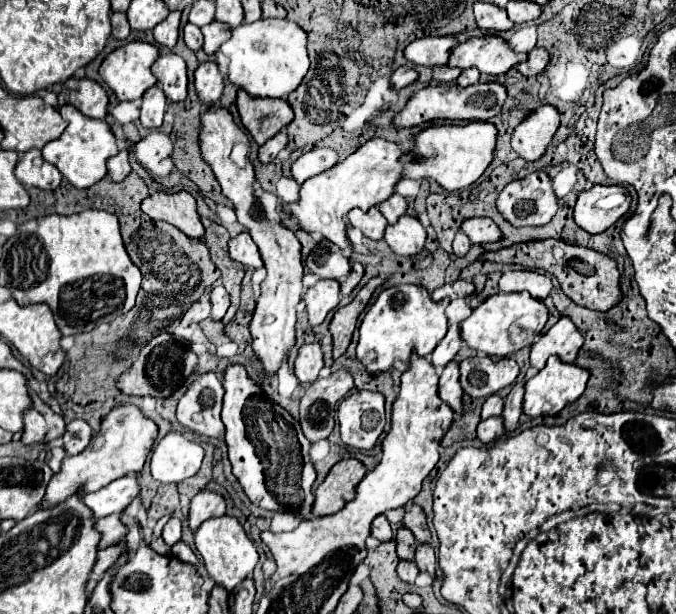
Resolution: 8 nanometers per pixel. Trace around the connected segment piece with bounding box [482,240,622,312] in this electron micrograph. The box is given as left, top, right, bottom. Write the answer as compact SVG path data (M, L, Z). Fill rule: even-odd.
M536 240L536 242L524 242L524 244L514 244L510 248L498 250L498 252L486 252L482 254L482 260L490 262L502 262L502 264L520 264L524 268L534 268L534 270L544 270L558 278L562 292L576 302L582 308L588 310L600 310L606 312L612 306L616 306L622 298L620 290L620 272L616 266L616 260L590 250L582 246L570 246L560 240ZM522 262L548 262L548 264L522 264Z

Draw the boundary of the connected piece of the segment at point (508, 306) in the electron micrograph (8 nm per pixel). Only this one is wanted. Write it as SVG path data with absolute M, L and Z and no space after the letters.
M526 292L518 294L494 294L484 300L464 322L462 322L462 340L488 356L510 356L526 346L532 346L536 338L542 334L542 328L548 320L548 308L544 302L534 300Z

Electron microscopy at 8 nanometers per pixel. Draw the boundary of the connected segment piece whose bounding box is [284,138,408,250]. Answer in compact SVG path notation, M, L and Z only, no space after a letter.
M372 138L334 168L306 180L300 188L300 200L296 204L286 204L284 210L292 214L304 230L320 232L342 250L348 250L350 242L346 238L344 216L356 206L368 210L394 194L394 186L402 178L402 154L408 154L408 150L402 150L396 142Z

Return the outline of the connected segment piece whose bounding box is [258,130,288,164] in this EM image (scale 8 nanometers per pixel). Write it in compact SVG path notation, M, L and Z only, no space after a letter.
M282 130L282 132L278 132L276 136L272 136L264 146L260 146L260 150L258 150L258 160L260 160L262 164L272 162L286 144L288 144L288 136L286 136L286 132Z

